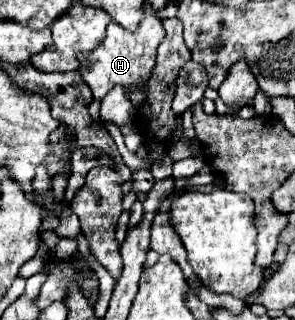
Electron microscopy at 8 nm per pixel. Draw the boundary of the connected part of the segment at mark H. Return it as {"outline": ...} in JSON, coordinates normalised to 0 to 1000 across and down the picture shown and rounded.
{"outline":[[[522,50],[488,56],[475,69],[468,100],[454,100],[454,106],[420,94],[407,75],[373,69],[353,131],[312,169],[292,175],[292,194],[305,200],[305,213],[271,219],[285,256],[312,281],[319,313],[346,313],[386,269],[414,269],[427,300],[441,300],[454,281],[481,275],[481,263],[495,263],[495,250],[508,244],[508,231],[529,206],[529,150],[542,138],[542,125],[556,125],[556,88],[549,88],[549,69]]]}

